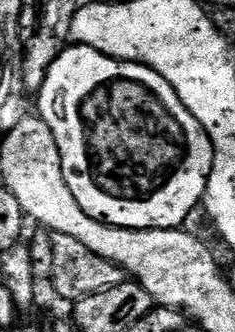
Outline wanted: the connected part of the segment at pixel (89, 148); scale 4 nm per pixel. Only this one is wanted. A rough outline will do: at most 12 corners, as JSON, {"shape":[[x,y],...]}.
{"shape":[[67,45],[37,91],[96,220],[177,230],[214,146],[152,68]]}

